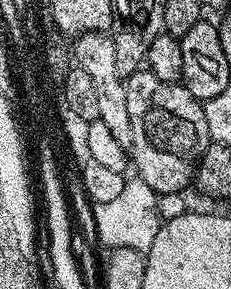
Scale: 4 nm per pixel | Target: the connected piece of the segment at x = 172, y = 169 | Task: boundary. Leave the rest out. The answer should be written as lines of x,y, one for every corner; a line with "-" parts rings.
137,69
125,78
128,99
128,123
132,125
132,139
128,157
138,168
137,176
159,195
178,193
194,180
198,161
210,146
208,119
204,119
203,102
195,99
185,85
156,79
149,69

